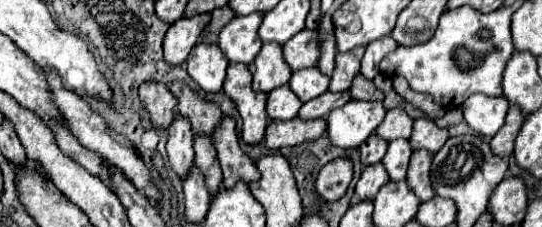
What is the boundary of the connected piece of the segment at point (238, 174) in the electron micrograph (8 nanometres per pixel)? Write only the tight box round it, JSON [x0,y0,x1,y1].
[213,117,259,189]

